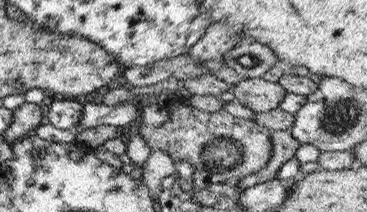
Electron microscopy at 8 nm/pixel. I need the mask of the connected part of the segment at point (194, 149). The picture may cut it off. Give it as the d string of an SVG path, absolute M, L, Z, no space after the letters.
M176 98L166 105L168 119L157 128L141 123L138 134L150 152L160 150L172 159L186 160L193 166L192 183L187 187L177 173L173 176L184 189L193 191L208 184L236 182L266 166L271 154L270 131L249 119L238 119L220 107L215 112L191 108L189 98Z

